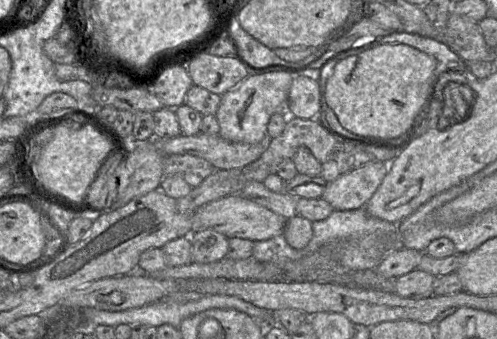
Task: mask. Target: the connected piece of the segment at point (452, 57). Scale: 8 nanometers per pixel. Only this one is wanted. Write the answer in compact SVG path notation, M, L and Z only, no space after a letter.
M397 30L389 35L369 42L367 47L372 48L383 43L402 43L412 46L436 59L435 81L439 74L445 71L463 71L468 69L468 63L455 53L439 38L421 36L411 30Z

